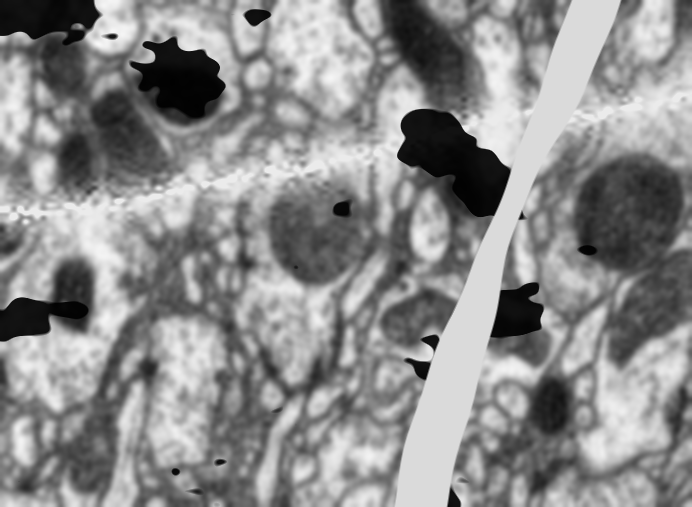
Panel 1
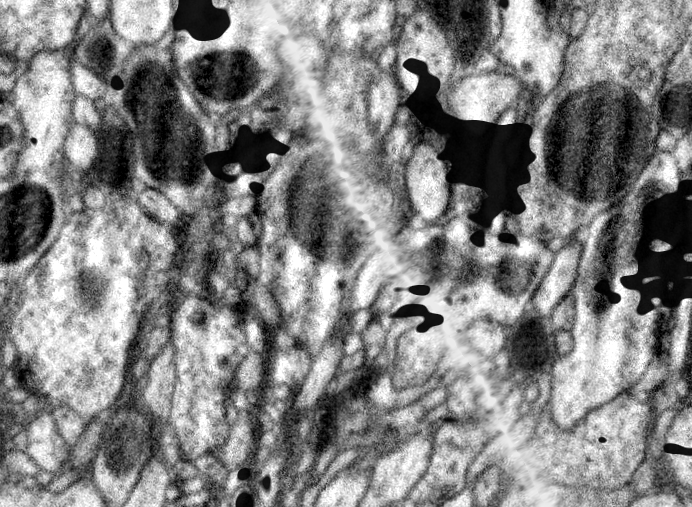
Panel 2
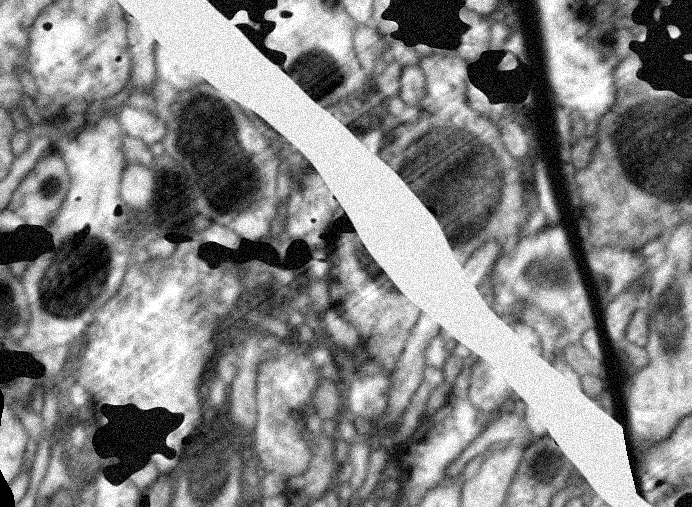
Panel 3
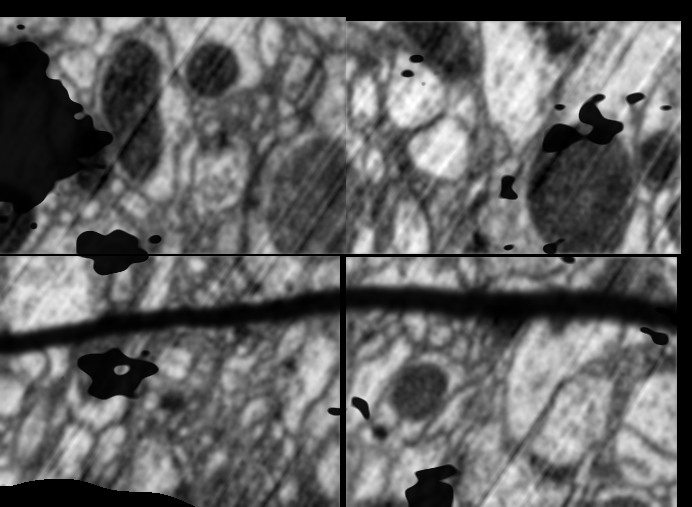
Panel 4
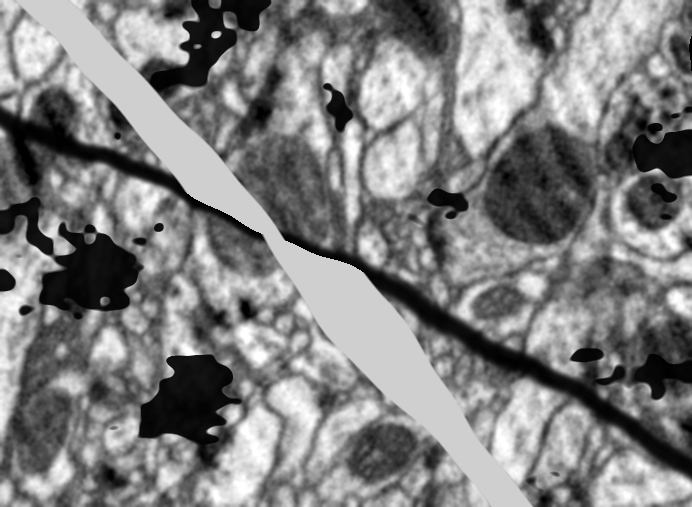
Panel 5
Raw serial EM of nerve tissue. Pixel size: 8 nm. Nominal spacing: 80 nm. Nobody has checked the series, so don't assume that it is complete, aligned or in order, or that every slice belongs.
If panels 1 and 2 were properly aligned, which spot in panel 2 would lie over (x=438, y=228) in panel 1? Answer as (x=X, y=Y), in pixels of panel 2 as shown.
(x=437, y=176)

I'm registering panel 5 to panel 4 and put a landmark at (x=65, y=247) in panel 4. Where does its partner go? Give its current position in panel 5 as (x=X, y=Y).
(x=1, y=252)

